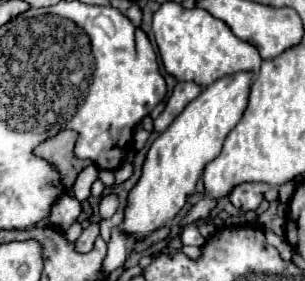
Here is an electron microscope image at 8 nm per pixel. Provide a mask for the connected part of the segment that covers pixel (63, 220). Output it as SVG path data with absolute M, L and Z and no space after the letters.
M64 192L64 196L60 196L60 200L56 200L56 204L52 204L52 212L48 214L50 226L64 232L64 230L68 230L70 224L76 222L80 212L82 212L80 202L74 196L70 196L68 192Z

